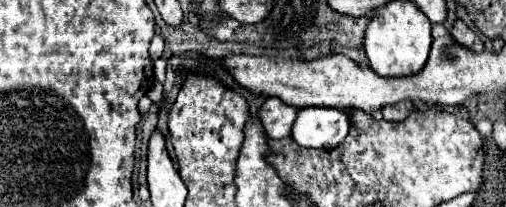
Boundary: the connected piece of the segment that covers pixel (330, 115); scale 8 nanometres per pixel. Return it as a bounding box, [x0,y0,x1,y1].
[291,108,349,150]

